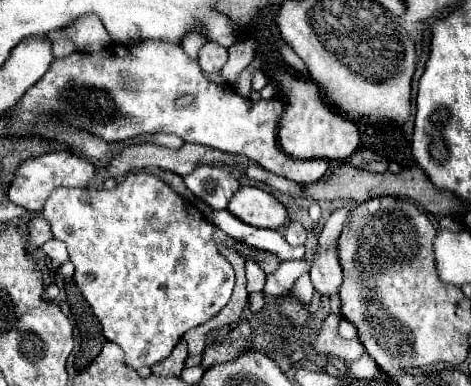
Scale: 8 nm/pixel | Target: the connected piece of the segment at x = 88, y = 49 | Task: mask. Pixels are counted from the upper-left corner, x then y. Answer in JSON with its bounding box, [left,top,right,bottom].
[55,17,111,53]

